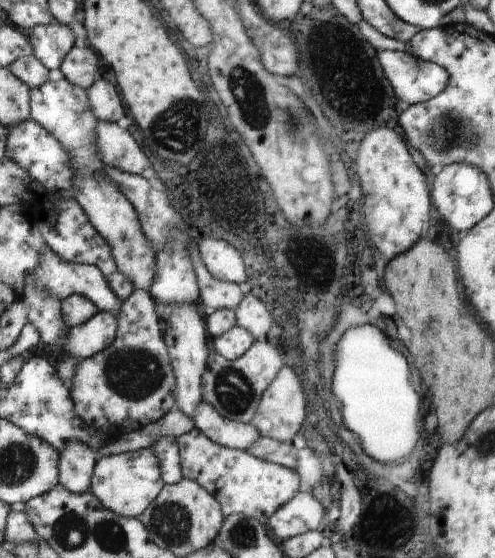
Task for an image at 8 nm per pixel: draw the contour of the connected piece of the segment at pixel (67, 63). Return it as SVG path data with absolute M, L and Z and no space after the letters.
M85 43L72 47L61 62L61 71L74 86L88 90L102 78L96 52Z

